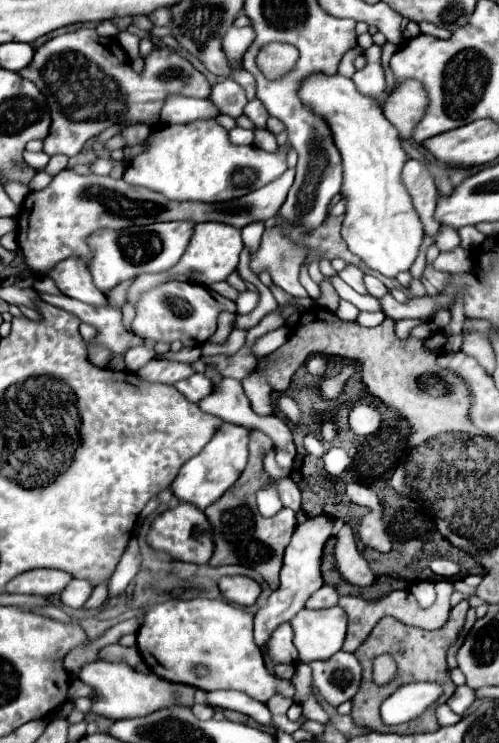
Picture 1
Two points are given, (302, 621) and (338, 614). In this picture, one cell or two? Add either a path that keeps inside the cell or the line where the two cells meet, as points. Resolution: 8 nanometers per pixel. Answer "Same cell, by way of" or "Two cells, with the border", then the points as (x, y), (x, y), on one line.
Same cell, by way of (318, 615)

